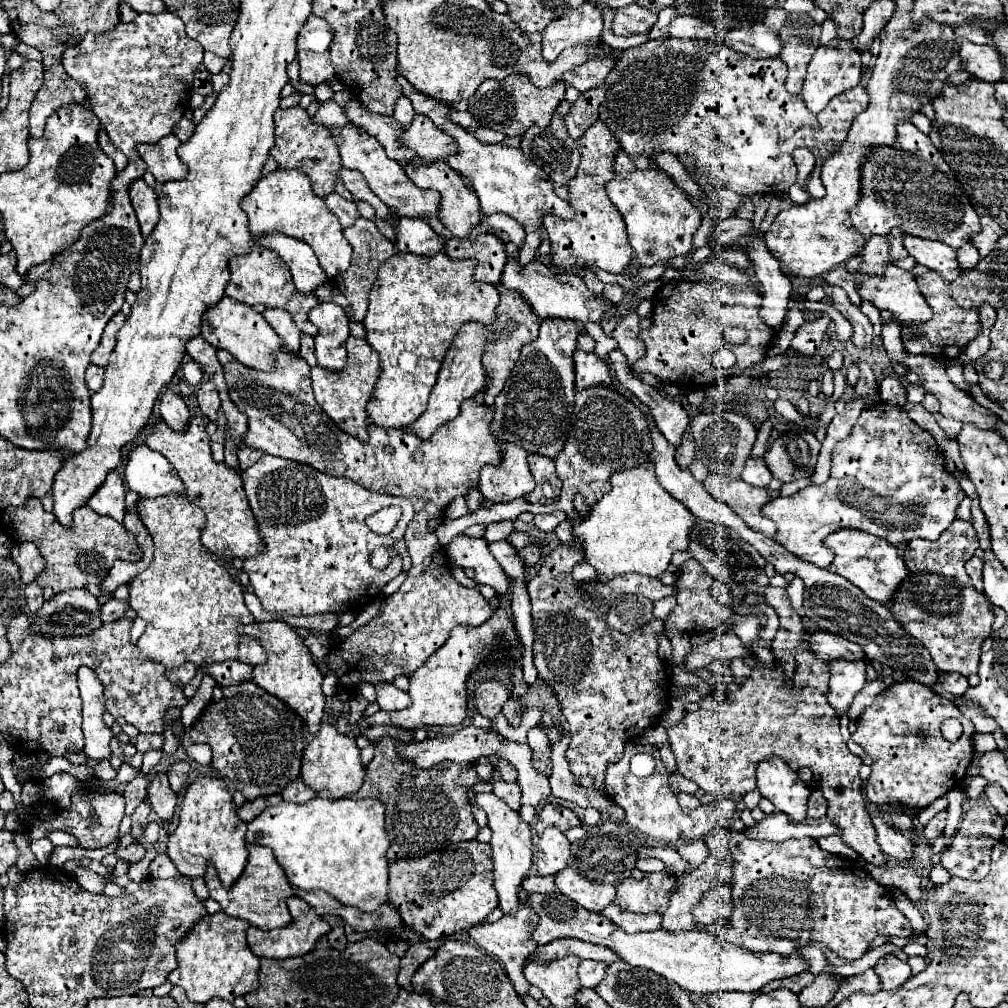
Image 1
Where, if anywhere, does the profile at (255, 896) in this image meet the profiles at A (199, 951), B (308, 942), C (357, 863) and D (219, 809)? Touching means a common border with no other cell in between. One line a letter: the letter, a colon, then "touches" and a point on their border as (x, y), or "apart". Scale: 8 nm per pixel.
A: touches (236, 917)
B: touches (278, 927)
C: touches (276, 862)
D: touches (217, 872)

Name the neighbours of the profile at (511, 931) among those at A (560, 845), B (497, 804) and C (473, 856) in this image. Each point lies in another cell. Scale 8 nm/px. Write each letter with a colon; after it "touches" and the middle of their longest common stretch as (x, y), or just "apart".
A: apart
B: touches (513, 912)
C: touches (475, 924)

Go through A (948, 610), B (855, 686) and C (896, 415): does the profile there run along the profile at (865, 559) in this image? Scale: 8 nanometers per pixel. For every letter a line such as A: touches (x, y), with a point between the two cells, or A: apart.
A: touches (902, 580)
B: apart
C: touches (852, 528)

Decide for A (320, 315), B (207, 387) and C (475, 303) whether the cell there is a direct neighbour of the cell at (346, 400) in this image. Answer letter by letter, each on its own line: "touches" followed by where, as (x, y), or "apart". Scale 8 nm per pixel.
A: touches (345, 360)
B: apart
C: touches (378, 375)

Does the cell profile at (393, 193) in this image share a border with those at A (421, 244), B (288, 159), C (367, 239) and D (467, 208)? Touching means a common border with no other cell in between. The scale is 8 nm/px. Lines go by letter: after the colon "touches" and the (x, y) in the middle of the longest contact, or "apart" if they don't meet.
A: touches (412, 216)
B: touches (339, 155)
C: apart
D: touches (423, 188)

